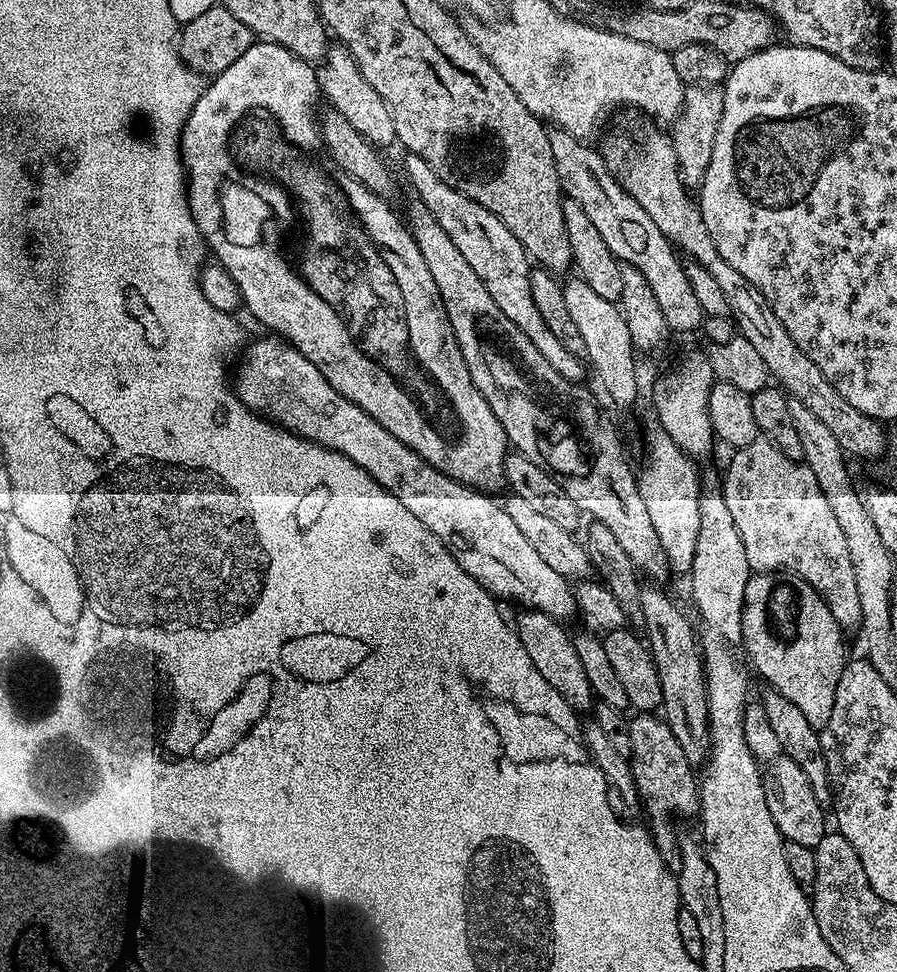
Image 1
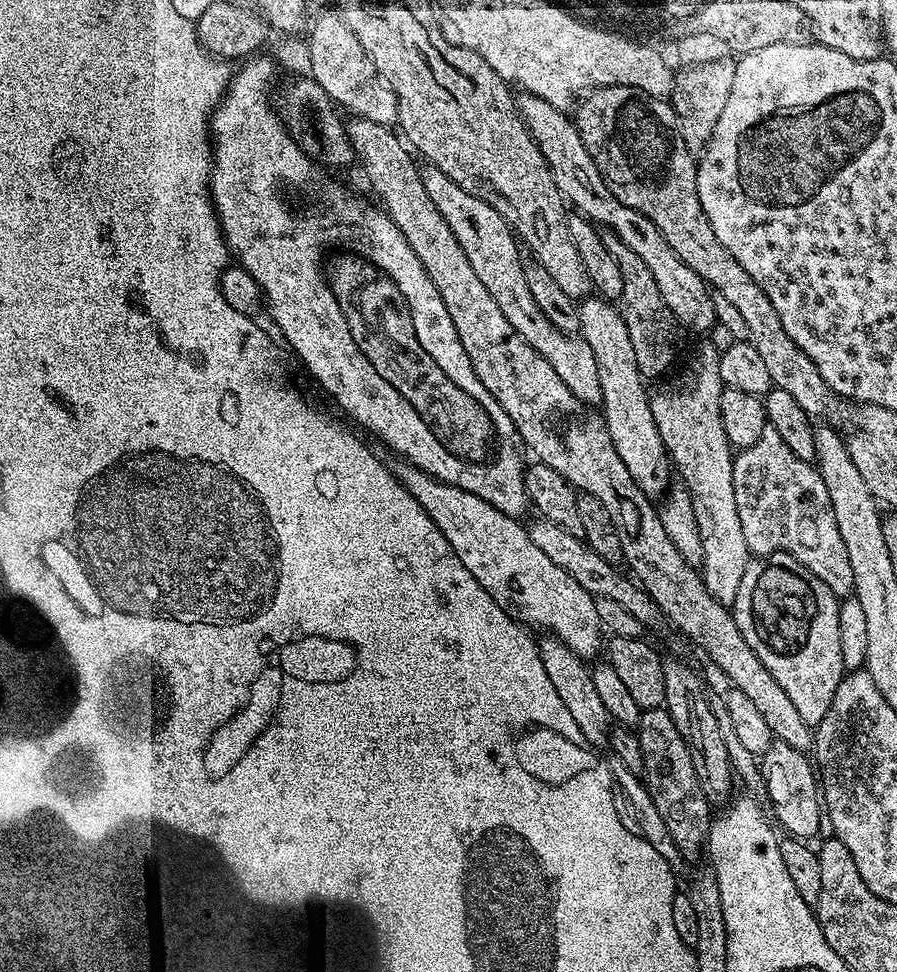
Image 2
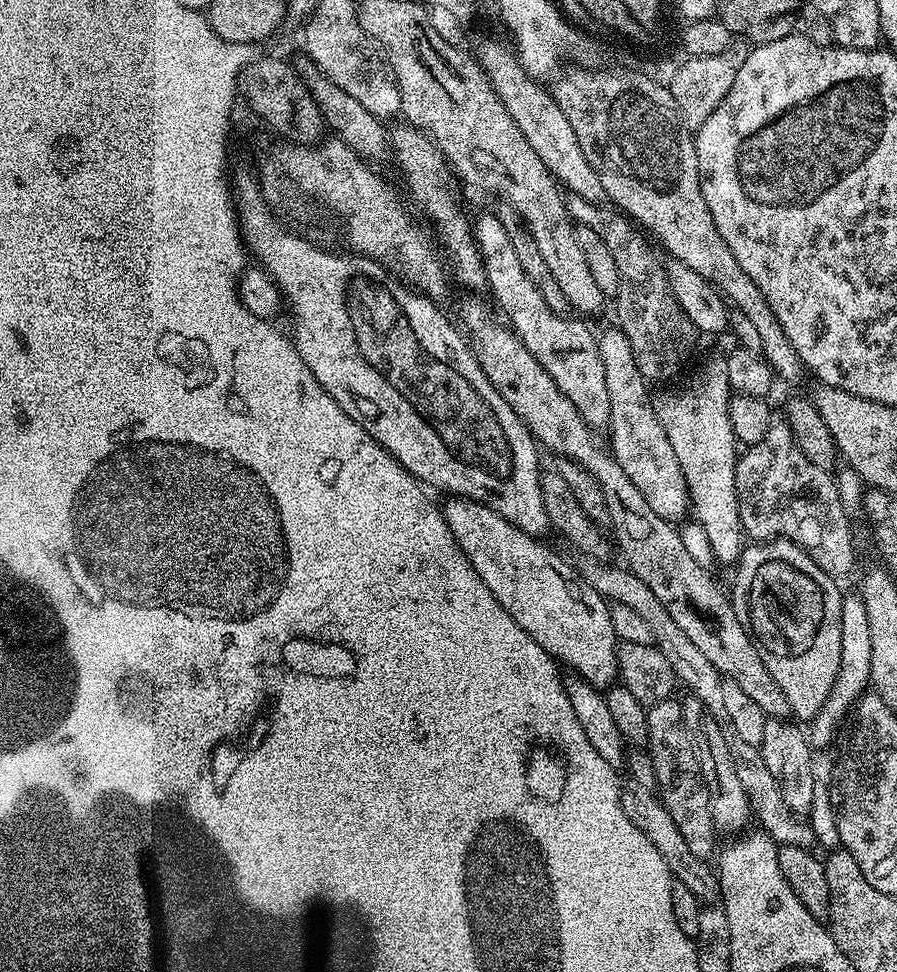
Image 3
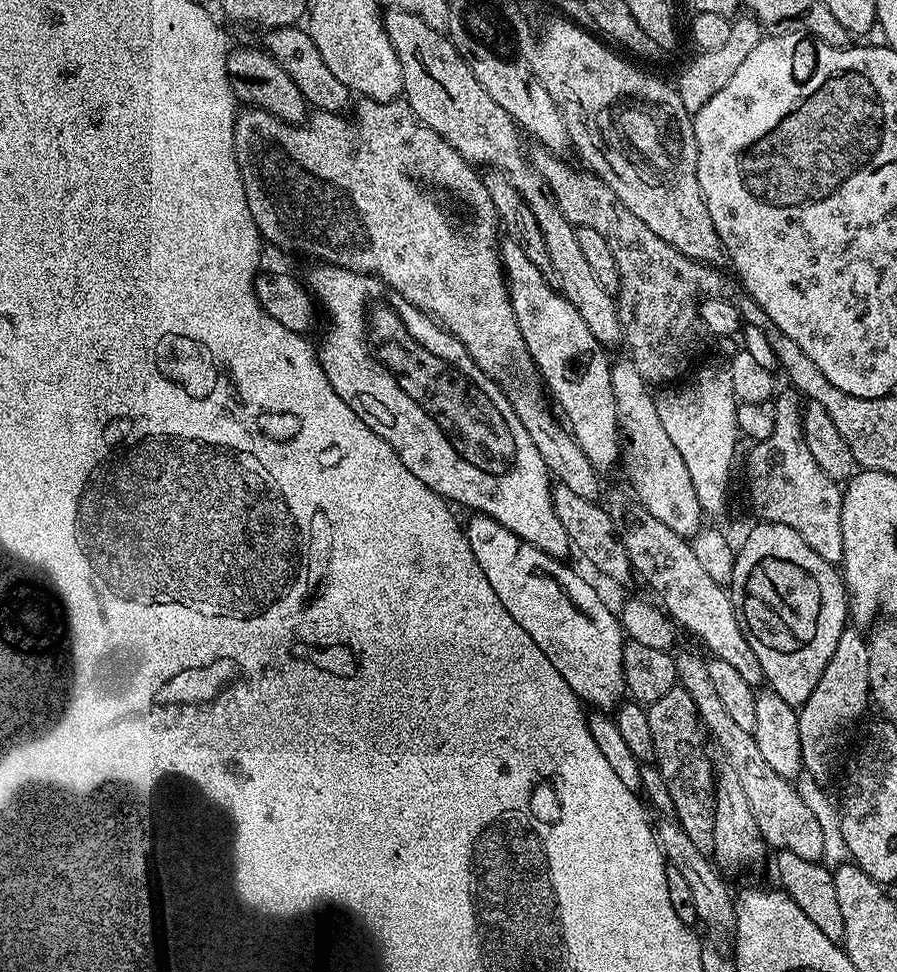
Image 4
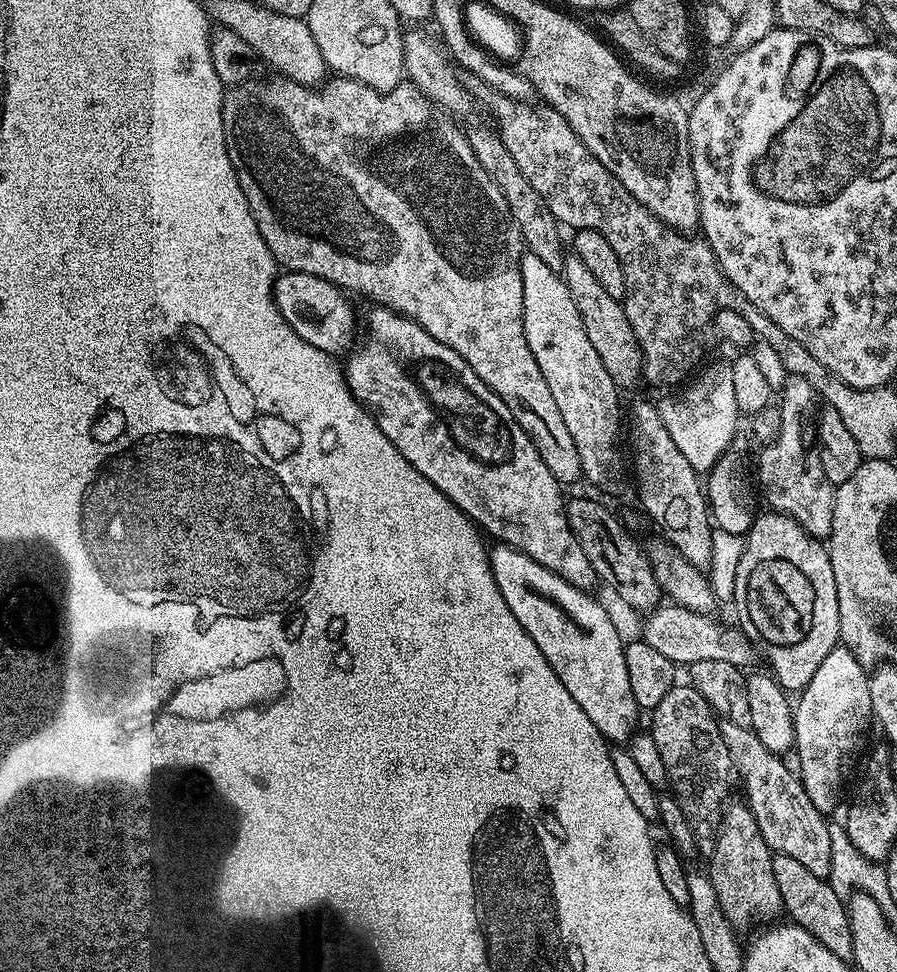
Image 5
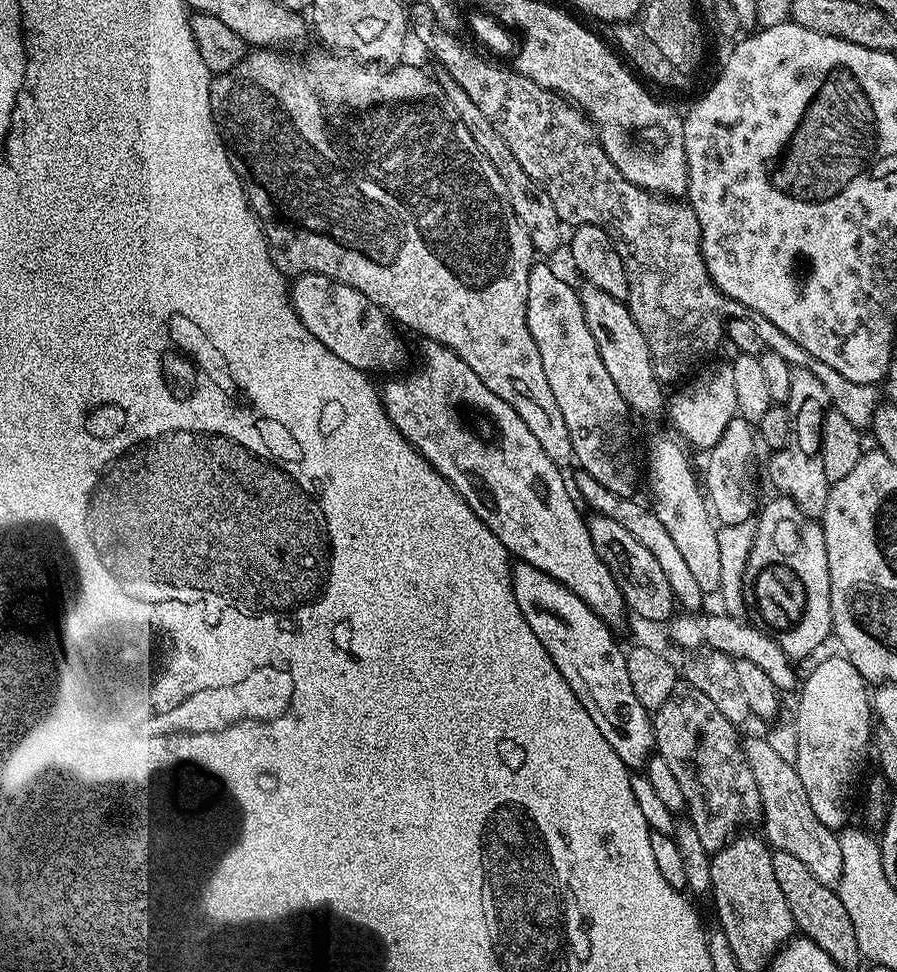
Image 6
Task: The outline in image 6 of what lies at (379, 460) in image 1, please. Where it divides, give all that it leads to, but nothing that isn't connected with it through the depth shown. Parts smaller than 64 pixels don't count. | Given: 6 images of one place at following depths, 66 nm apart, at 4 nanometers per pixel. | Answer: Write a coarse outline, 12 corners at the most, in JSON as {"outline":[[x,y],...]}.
{"outline":[[520,562],[534,638],[630,770],[656,739],[626,652],[578,594]]}

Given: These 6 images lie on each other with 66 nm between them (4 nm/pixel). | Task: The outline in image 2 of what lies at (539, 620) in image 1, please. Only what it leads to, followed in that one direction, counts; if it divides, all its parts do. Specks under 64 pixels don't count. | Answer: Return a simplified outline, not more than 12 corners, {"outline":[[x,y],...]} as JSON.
{"outline":[[544,634],[542,667],[583,743],[607,749],[614,721],[591,667]]}

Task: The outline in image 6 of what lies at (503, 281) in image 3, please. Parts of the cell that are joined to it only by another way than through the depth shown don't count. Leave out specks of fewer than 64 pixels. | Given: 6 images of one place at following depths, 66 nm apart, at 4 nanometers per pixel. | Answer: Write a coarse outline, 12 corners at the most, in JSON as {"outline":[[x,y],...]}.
{"outline":[[530,270],[526,322],[575,463],[636,484],[628,403],[579,291]]}

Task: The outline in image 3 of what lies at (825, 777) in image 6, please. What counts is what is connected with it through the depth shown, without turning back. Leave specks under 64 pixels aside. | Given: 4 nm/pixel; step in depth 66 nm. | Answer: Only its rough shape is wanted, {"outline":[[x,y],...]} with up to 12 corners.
{"outline":[[859,591],[842,602],[842,650],[810,721],[817,749],[869,687],[870,622]]}

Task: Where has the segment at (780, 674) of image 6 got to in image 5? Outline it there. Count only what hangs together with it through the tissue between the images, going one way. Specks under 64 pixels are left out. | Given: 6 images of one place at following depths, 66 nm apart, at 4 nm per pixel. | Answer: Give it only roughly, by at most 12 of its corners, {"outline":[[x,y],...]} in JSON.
{"outline":[[662,604],[642,638],[677,666],[718,660],[751,669],[739,627]]}

